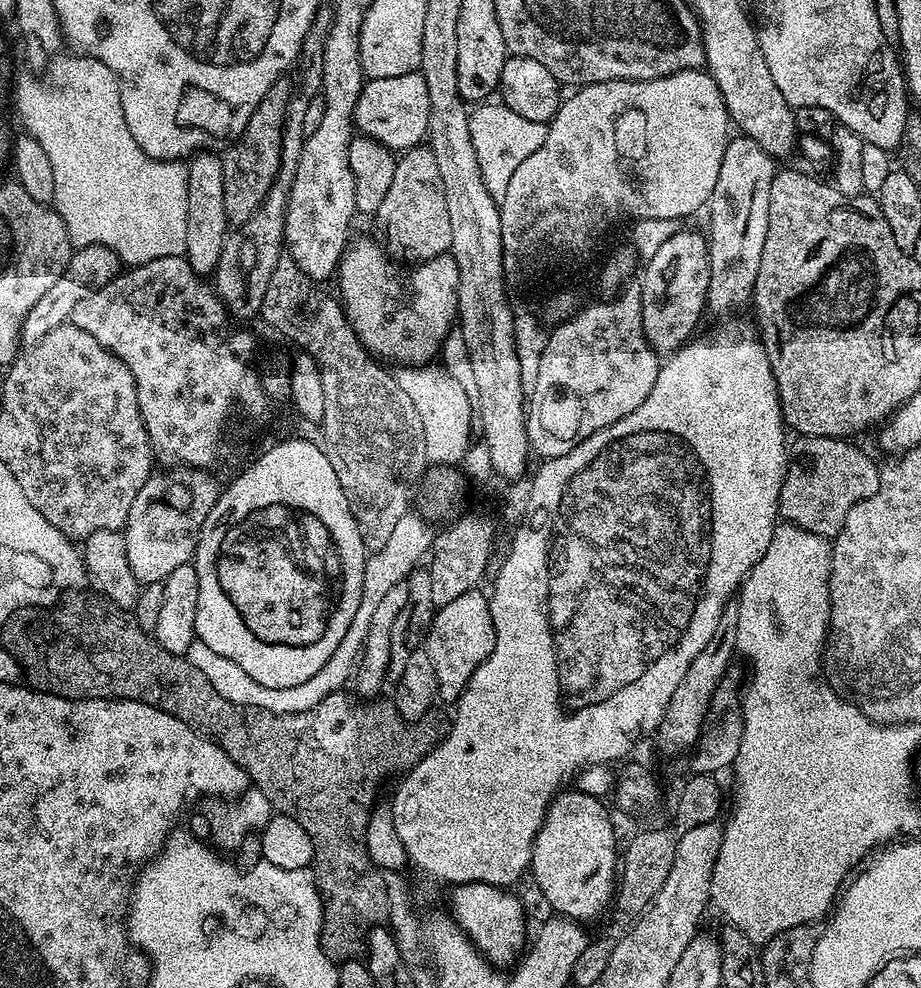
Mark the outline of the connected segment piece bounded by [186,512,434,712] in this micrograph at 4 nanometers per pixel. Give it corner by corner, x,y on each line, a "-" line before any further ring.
407,512
398,520
386,544
380,550
373,551
365,559
362,598
359,600
358,610
354,613
354,619
351,620
342,642
338,642
334,654
330,654
330,662
326,662
326,666
322,666
322,670
318,670
318,674
314,674
314,678
306,678
306,682
289,688
262,686
258,682
254,682
254,678
250,678
250,674
246,674
242,670
242,666
234,666
234,662
230,662
230,658
222,658
222,654
214,654
214,650
210,650
206,646
206,642
198,639
190,642
186,653
188,659
193,662
205,662
204,660
212,662
212,668
210,667
212,683
222,686
224,697
235,704
254,706
255,708
271,708
278,712
305,712
318,706
318,702
322,702
322,698
341,691
345,687
344,683
347,680
349,683
353,679
356,665
360,659
360,651
366,642
366,634
370,632
370,620
374,616
375,607
381,602
385,591
403,583
413,568
419,565
421,561
419,559
429,553
434,539
434,532
433,530
431,532
430,528
431,525
419,513

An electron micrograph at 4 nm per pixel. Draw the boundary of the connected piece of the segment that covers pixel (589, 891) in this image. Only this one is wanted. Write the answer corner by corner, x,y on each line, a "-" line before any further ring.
579,790
561,791
548,806
542,826
532,844
530,876
536,879
542,895
548,899
550,907
566,918
582,922
592,920
600,912
604,903
609,903
618,880
618,850
616,854
616,832
612,820
604,809
605,801
599,796
591,796

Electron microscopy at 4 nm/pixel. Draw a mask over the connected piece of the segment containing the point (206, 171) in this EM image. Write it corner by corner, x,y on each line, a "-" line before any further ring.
210,150
189,159
187,172
186,246
184,256
191,268
203,276
211,275
220,261
230,223
224,210
223,159

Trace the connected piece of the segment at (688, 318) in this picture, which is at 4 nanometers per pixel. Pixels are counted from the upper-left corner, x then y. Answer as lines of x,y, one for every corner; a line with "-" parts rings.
678,230
672,237
658,249
650,260
643,265
644,280
639,281
640,297
642,298
642,324
646,338
652,347
660,354
671,354
684,347
693,339
692,331
700,320
700,315
705,315
708,302
708,283
710,282
710,262
708,261
708,241
705,233
684,232

